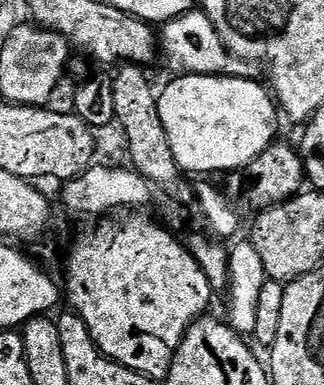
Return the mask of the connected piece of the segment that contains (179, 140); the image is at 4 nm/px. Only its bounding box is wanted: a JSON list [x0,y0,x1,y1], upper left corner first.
[156,75,277,175]

